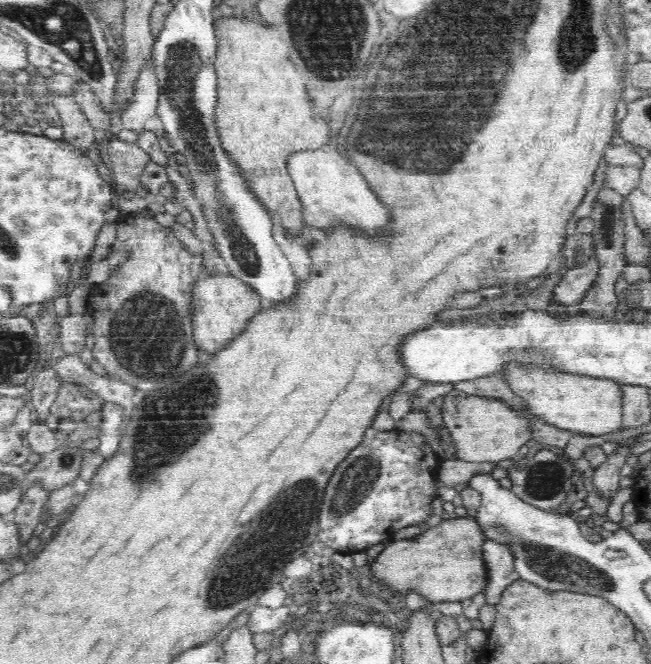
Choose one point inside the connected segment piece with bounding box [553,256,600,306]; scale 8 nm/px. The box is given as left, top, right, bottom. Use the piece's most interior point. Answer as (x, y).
(576, 282)

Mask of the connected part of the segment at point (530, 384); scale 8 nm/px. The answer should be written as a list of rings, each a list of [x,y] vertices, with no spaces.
[[[508,361],[501,368],[501,380],[508,384],[530,411],[544,423],[570,430],[574,434],[600,436],[622,429],[622,389],[620,383],[595,375],[582,375],[548,367],[542,363],[522,363]]]

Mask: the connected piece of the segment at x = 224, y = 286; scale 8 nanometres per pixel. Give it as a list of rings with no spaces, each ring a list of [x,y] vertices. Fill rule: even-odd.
[[[222,269],[215,270],[213,274],[204,273],[192,293],[194,342],[200,350],[211,355],[220,352],[240,336],[252,318],[264,308],[260,295],[251,286]]]

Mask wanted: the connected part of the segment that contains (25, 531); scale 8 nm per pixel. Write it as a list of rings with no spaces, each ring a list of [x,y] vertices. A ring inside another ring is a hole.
[[[32,484],[23,494],[21,503],[14,508],[14,521],[19,525],[23,542],[30,540],[38,522],[44,520],[48,493],[49,490],[44,490],[39,484]]]

